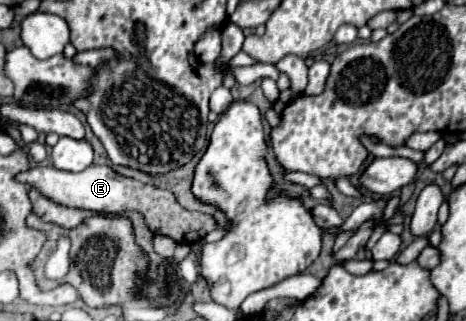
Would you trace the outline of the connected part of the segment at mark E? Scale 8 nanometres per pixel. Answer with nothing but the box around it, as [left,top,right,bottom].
[18,165,216,245]

